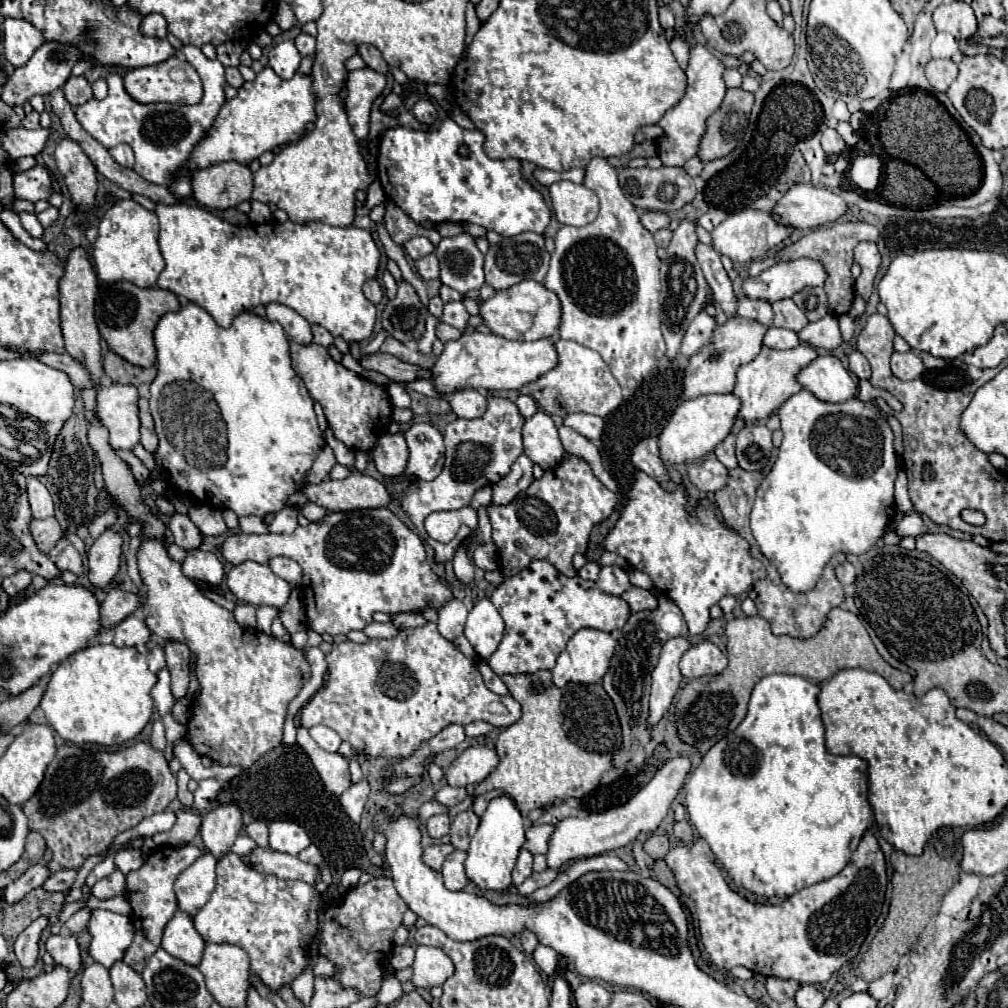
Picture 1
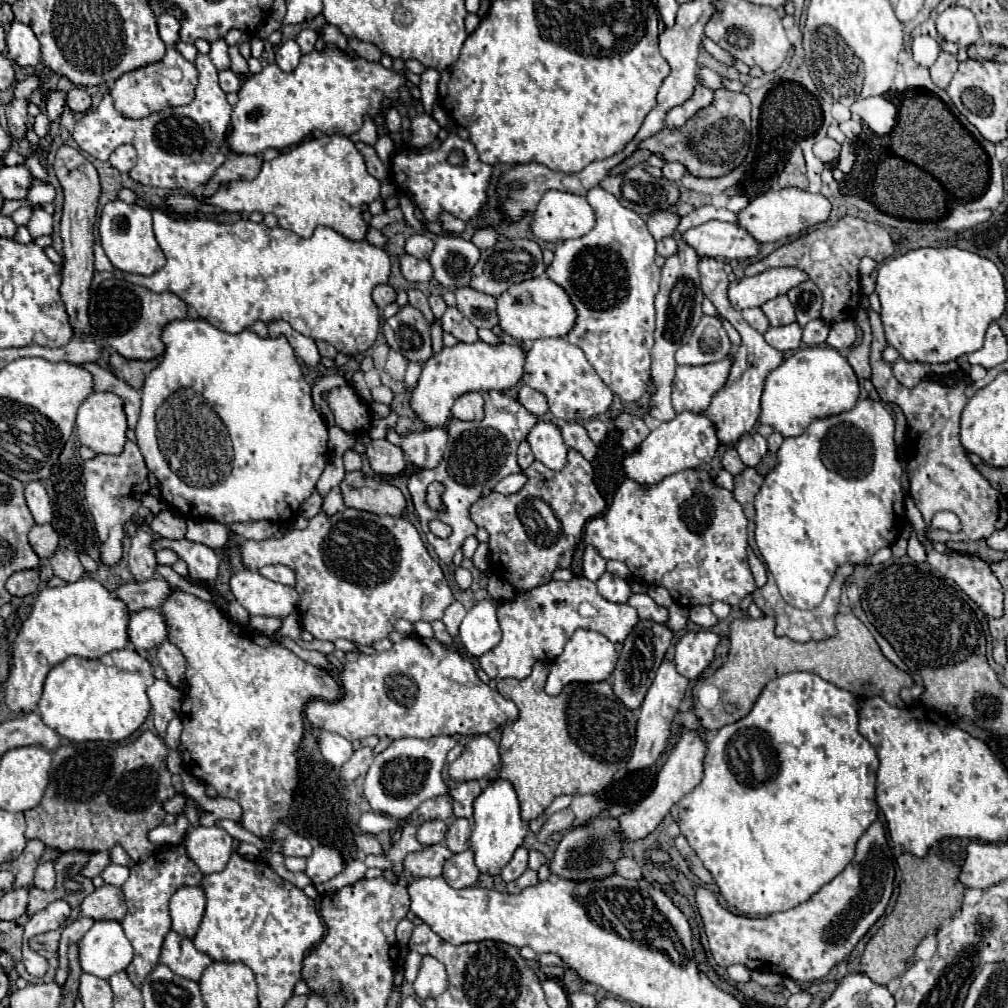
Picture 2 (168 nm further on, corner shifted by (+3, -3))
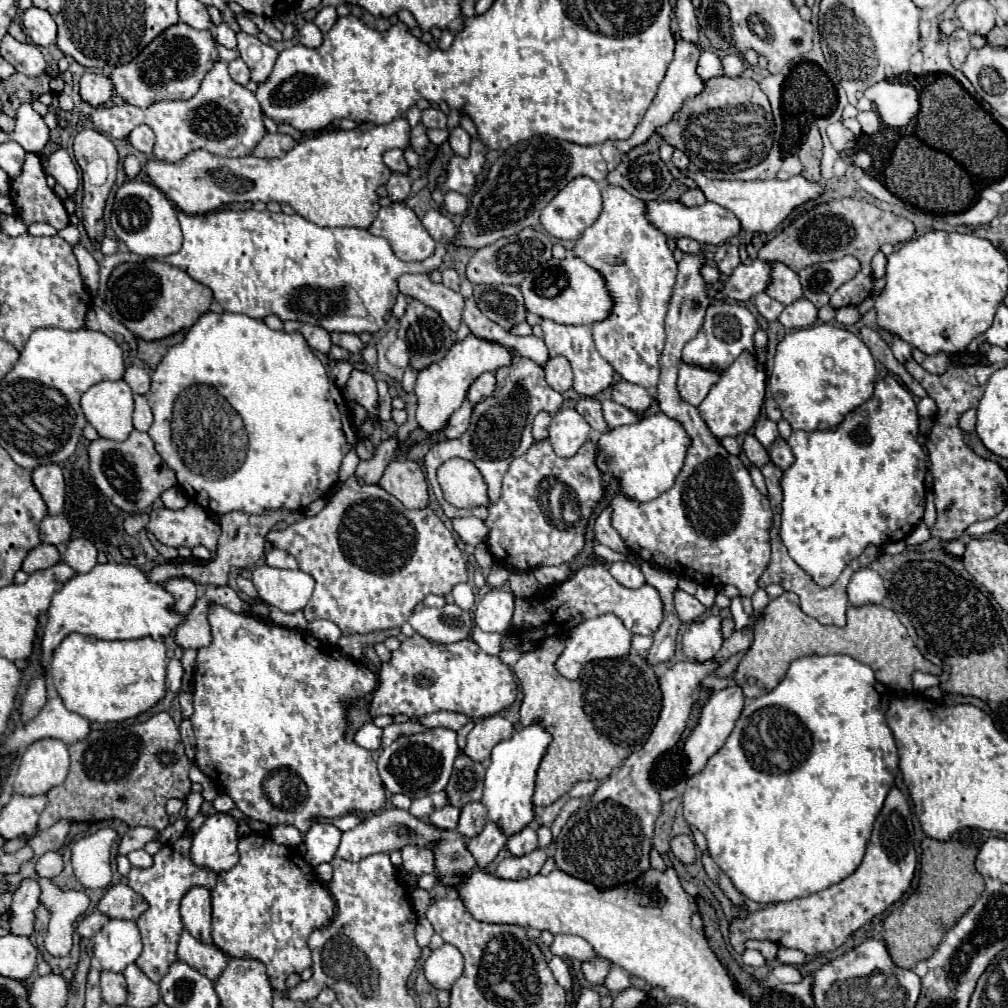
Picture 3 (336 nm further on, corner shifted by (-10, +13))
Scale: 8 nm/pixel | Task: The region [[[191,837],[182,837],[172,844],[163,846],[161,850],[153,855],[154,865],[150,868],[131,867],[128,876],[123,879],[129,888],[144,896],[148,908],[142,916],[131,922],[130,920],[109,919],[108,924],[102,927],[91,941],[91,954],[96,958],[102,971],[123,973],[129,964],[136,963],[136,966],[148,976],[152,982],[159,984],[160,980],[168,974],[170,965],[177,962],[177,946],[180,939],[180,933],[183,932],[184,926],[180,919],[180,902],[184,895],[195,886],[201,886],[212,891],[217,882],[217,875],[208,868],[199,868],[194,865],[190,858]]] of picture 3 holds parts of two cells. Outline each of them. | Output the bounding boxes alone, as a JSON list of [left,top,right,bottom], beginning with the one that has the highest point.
[[123,837,217,984],[91,919,142,973]]

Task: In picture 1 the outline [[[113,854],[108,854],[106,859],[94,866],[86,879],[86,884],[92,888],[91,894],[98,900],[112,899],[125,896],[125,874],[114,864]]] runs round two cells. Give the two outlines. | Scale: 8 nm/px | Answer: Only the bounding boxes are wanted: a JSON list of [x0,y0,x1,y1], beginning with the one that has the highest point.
[[85,854,117,888],[91,868,127,900]]

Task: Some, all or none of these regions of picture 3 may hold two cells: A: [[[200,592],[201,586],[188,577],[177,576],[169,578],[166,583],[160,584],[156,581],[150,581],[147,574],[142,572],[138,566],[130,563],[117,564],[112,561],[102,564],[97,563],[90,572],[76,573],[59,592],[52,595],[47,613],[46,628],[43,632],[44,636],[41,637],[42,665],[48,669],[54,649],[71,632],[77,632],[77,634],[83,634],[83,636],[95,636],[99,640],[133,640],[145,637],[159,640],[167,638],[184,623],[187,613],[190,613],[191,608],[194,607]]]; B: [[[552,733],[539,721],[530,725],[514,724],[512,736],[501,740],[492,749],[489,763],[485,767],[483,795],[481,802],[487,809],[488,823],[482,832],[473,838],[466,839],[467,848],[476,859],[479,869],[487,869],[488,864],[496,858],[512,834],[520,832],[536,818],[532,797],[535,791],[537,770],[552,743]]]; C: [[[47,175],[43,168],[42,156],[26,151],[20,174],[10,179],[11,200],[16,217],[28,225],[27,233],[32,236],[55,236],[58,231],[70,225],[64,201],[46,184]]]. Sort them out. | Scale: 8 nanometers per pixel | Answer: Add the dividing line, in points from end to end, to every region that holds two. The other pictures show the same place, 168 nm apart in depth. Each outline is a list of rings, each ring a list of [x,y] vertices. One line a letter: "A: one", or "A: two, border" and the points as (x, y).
A: two, border (163, 584), (174, 598), (174, 607), (185, 615)
B: two, border (489, 821), (494, 821), (508, 837)
C: two, border (28, 225), (40, 221), (49, 223), (58, 230)

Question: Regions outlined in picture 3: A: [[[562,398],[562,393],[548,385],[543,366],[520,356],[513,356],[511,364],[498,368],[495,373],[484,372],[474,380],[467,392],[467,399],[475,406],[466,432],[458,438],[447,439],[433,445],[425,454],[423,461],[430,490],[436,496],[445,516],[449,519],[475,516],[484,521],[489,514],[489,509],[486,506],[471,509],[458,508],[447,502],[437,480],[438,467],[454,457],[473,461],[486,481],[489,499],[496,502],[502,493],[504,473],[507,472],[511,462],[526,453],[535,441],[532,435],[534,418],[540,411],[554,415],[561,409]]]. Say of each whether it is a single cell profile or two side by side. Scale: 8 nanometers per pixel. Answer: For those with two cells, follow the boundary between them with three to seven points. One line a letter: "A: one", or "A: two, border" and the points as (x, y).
A: two, border (495, 373), (493, 393), (474, 404)

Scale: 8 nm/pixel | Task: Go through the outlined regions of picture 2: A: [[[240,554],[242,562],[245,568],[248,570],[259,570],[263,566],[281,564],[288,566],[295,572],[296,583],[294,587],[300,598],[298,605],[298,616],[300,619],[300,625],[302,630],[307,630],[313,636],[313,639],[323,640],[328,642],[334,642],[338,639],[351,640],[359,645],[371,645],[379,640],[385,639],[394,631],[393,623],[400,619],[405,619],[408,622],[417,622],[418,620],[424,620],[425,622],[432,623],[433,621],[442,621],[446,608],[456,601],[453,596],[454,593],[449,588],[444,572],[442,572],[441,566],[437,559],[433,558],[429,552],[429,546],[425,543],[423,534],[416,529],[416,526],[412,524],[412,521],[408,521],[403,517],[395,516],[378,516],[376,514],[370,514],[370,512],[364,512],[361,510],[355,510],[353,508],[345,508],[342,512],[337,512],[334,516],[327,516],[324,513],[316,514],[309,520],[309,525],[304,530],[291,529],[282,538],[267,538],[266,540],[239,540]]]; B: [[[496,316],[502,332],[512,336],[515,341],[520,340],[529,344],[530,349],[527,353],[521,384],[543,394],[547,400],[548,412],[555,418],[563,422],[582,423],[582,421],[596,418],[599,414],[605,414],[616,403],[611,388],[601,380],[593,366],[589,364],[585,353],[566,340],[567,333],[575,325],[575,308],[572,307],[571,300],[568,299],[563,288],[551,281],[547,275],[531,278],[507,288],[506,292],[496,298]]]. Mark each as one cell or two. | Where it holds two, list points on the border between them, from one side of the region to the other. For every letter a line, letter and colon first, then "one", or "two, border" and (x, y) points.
A: one
B: two, border (565, 337), (544, 337), (534, 339), (529, 344)

